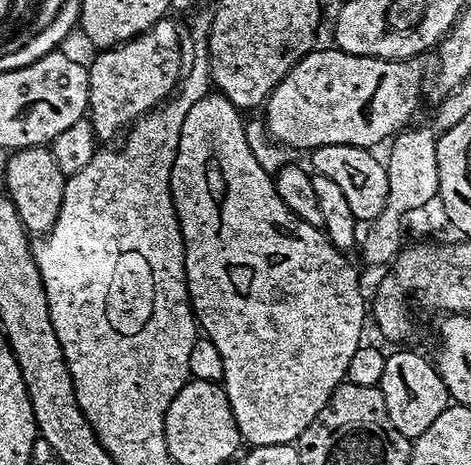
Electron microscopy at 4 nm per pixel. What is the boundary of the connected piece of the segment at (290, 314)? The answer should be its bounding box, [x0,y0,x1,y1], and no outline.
[172,91,366,446]

